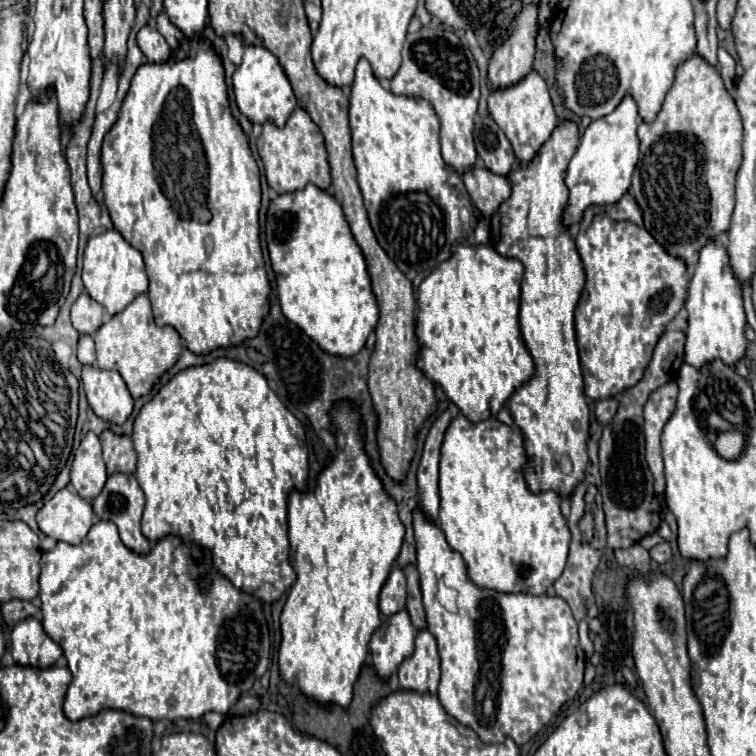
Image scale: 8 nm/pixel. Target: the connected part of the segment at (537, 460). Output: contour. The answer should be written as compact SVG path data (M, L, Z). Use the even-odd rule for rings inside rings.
M559 120L557 128L553 130L551 138L539 148L535 158L527 166L515 166L507 180L511 184L511 196L499 206L499 210L491 218L491 236L493 246L499 254L509 258L519 258L525 266L523 282L521 282L521 310L519 310L519 324L525 346L535 362L533 376L521 384L509 398L509 410L515 418L515 424L525 434L525 450L529 454L527 484L533 492L555 490L561 496L573 492L575 484L583 480L585 464L589 462L587 456L587 438L589 438L589 406L583 392L583 374L579 366L577 342L575 342L575 326L573 326L573 312L579 302L585 284L585 272L581 256L575 248L571 238L569 226L563 224L563 210L569 200L569 190L565 184L565 172L571 156L579 146L579 126L571 120ZM563 456L569 456L571 470L565 472L561 468Z

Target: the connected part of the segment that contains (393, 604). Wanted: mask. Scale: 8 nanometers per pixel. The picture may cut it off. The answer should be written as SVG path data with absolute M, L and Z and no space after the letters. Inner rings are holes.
M393 566L387 582L379 594L379 610L383 616L391 616L391 612L399 612L405 608L405 574L399 566Z

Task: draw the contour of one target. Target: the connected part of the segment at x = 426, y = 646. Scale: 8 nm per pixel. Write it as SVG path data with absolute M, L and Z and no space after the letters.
M425 628L415 636L415 650L399 666L401 688L415 688L417 692L437 692L439 686L439 652L435 636Z

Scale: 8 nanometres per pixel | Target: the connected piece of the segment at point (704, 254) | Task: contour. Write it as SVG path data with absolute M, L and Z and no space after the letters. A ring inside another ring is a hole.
M711 238L701 248L685 308L689 312L689 326L685 332L687 334L685 362L701 368L711 360L721 358L725 364L735 366L735 362L743 358L747 348L747 338L745 338L747 320L743 310L741 284L729 266L727 248L719 238Z

